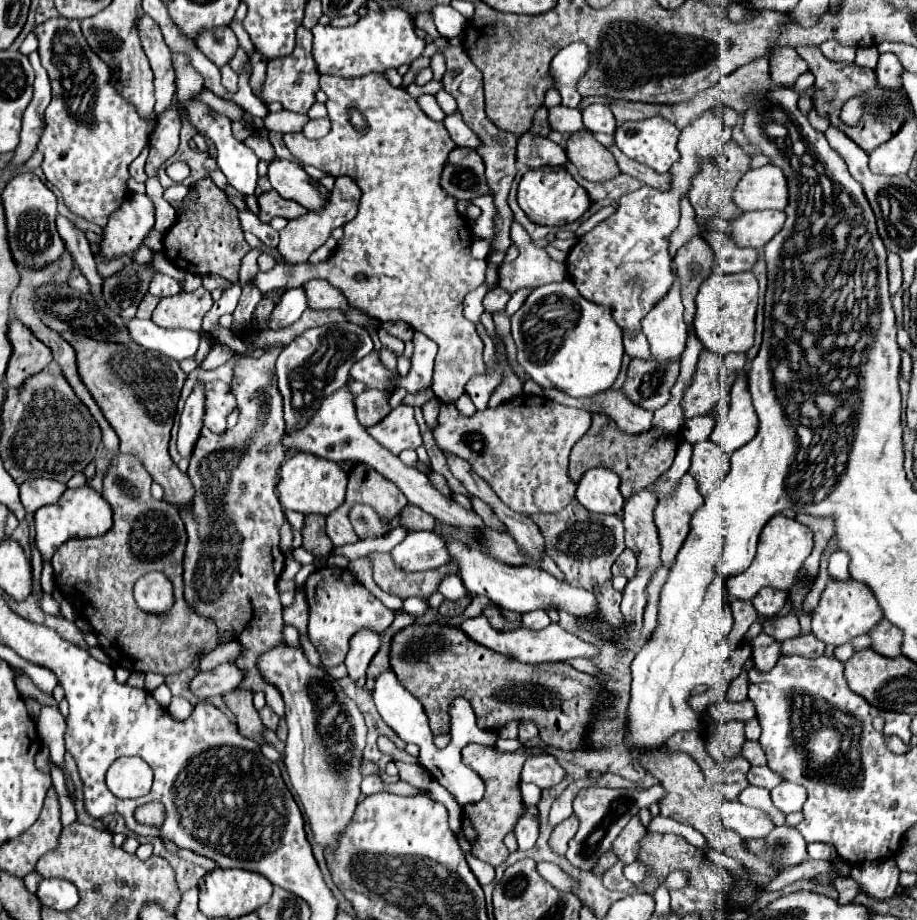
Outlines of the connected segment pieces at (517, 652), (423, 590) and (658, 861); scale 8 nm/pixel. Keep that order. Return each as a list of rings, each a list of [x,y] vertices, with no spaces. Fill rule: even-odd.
[[[485,615],[473,617],[473,619],[465,619],[459,625],[471,639],[475,639],[479,645],[485,645],[487,649],[493,649],[497,653],[505,653],[505,655],[513,655],[517,661],[523,663],[545,663],[545,661],[567,661],[567,659],[577,659],[577,657],[585,657],[585,659],[595,659],[599,655],[599,649],[593,643],[587,643],[583,639],[579,639],[577,635],[565,631],[561,625],[551,623],[547,629],[543,631],[529,631],[519,627],[517,631],[497,631],[489,625]]]
[[[371,553],[373,557],[373,579],[375,583],[391,593],[397,595],[401,599],[407,597],[429,597],[433,591],[437,591],[437,585],[441,581],[443,575],[447,573],[457,573],[455,565],[443,565],[439,569],[431,569],[431,571],[419,571],[419,573],[407,573],[397,569],[391,563],[389,555],[381,555],[381,553]]]
[[[645,835],[637,853],[637,861],[647,867],[647,877],[641,883],[641,891],[653,893],[671,869],[685,869],[691,879],[695,879],[703,857],[705,853],[701,849],[689,845],[679,835]]]

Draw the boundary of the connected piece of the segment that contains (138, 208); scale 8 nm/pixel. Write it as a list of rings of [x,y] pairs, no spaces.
[[[133,193],[107,221],[107,227],[103,229],[101,253],[105,257],[133,253],[143,243],[143,237],[149,233],[153,223],[155,207],[151,199],[145,193]]]

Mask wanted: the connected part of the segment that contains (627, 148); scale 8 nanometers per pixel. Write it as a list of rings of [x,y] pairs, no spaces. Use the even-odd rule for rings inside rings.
[[[651,117],[651,119],[643,119],[643,121],[627,121],[627,123],[617,125],[615,145],[629,159],[635,159],[637,163],[643,163],[643,165],[655,169],[657,173],[667,173],[679,161],[679,149],[677,149],[679,133],[681,131],[671,121],[667,121],[665,117]]]

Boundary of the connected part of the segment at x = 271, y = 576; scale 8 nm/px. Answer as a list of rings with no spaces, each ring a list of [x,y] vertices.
[[[273,347],[269,349],[263,357],[245,357],[237,361],[235,367],[235,379],[233,379],[233,393],[237,393],[237,405],[239,405],[239,421],[233,429],[225,431],[223,435],[213,435],[205,425],[201,427],[201,435],[193,447],[187,477],[193,483],[195,497],[193,501],[183,507],[181,519],[185,521],[187,527],[187,549],[185,549],[185,559],[183,559],[183,579],[185,579],[185,601],[187,605],[205,617],[215,619],[219,633],[231,631],[233,639],[243,645],[241,657],[235,661],[239,669],[243,669],[245,679],[239,685],[239,689],[249,689],[249,691],[263,691],[267,705],[283,717],[285,713],[285,703],[283,697],[279,695],[277,687],[271,687],[269,681],[263,679],[259,671],[259,657],[267,653],[273,647],[279,647],[279,643],[285,643],[283,637],[283,605],[279,601],[279,593],[275,589],[275,583],[279,581],[283,567],[285,567],[285,555],[279,547],[279,529],[285,523],[285,511],[277,499],[277,469],[285,461],[285,451],[271,449],[267,451],[267,443],[275,443],[279,435],[285,431],[285,421],[283,421],[283,401],[277,389],[277,379],[275,379],[275,359],[281,349]]]

